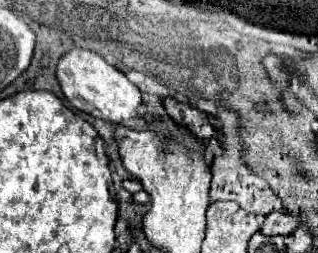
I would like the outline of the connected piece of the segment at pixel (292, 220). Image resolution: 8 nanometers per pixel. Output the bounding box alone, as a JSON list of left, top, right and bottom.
[264,212,300,234]

